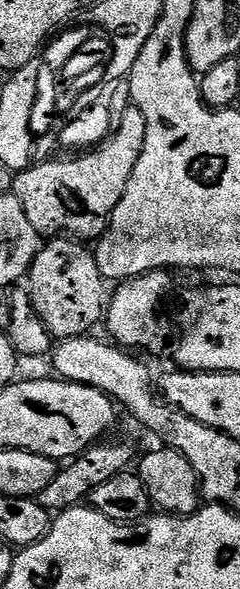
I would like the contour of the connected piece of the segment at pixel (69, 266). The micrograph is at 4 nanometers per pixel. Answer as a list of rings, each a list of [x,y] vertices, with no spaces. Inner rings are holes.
[[[55,236],[51,242],[42,247],[31,264],[31,269],[25,275],[25,289],[31,296],[31,303],[37,316],[45,324],[47,333],[52,339],[82,338],[90,335],[95,325],[102,323],[105,318],[105,294],[103,298],[103,285],[105,279],[97,268],[94,253],[82,246],[82,241],[72,240],[67,236]]]

